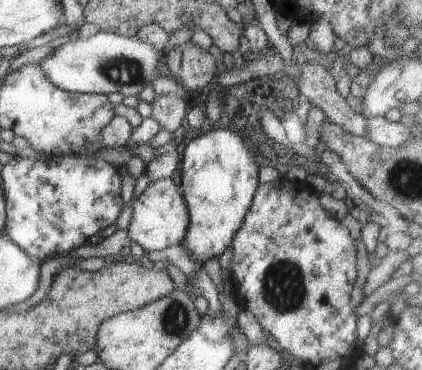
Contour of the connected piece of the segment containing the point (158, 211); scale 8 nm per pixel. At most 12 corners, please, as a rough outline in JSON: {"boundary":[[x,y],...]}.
{"boundary":[[150,182],[127,228],[145,252],[183,242],[183,186]]}

